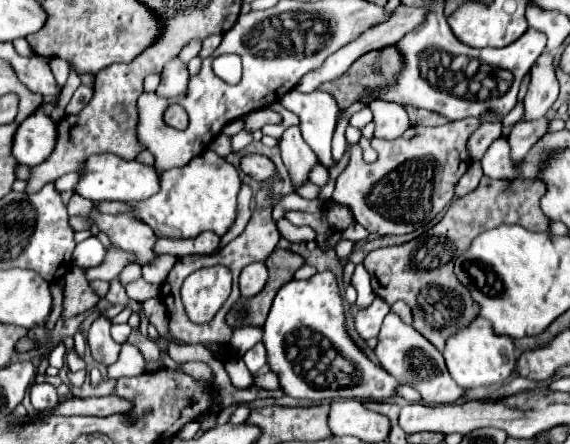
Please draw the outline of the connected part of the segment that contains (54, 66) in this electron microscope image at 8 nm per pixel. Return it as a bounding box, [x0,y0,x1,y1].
[49,60,69,88]

